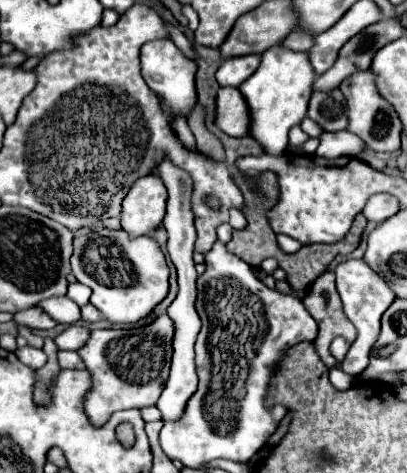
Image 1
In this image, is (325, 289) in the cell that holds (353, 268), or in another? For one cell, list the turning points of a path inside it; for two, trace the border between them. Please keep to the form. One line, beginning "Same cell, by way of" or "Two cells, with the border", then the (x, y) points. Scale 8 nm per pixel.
Two cells, with the border (334, 272), (336, 289), (340, 294), (344, 313), (358, 330), (358, 337), (351, 345)

